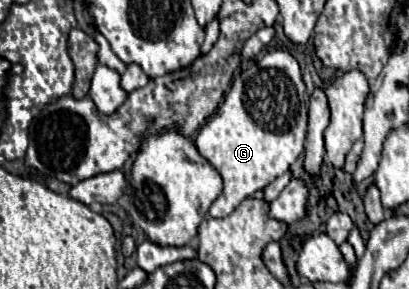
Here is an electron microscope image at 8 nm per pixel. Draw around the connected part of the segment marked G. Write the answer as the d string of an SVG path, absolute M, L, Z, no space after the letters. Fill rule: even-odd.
M287 50L267 52L233 80L219 110L201 128L195 146L223 178L223 192L211 204L211 218L229 216L245 198L285 174L299 158L307 134L307 88L299 62Z

